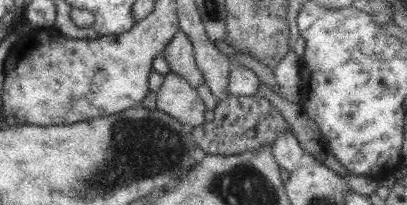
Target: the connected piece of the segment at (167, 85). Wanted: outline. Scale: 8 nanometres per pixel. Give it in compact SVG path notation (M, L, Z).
M176 73L163 75L162 84L155 92L155 105L182 124L197 127L203 123L206 104L197 90Z

